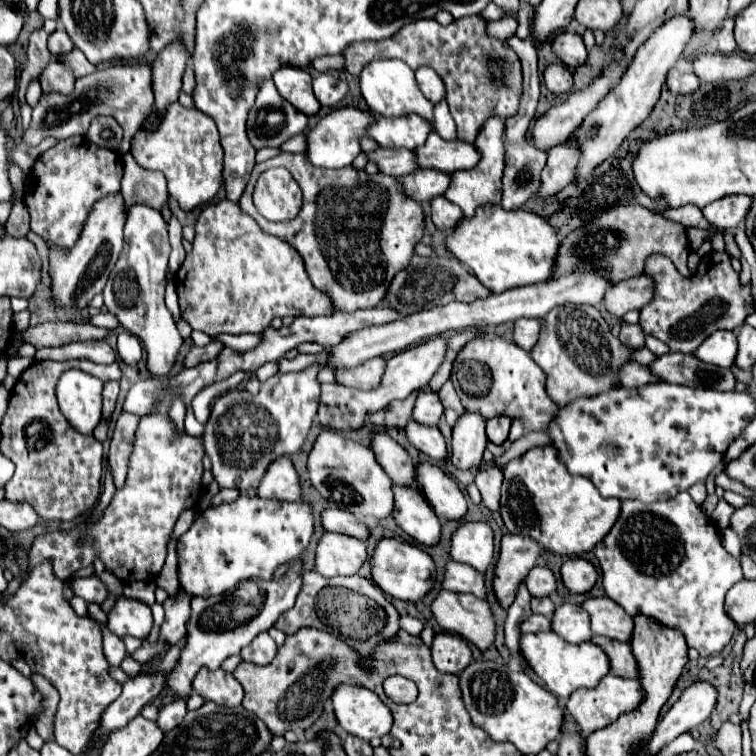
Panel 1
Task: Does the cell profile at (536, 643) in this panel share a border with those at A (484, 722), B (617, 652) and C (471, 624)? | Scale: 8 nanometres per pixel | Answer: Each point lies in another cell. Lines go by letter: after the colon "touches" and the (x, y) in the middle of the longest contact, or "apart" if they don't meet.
A: touches (553, 694)
B: touches (604, 652)
C: apart

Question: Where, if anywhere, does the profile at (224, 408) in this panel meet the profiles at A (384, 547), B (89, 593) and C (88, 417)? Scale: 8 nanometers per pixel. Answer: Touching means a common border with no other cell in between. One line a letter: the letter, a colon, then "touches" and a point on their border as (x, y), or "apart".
A: apart
B: apart
C: apart

